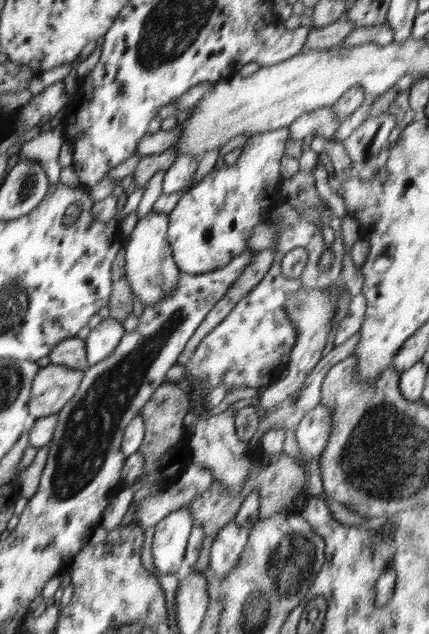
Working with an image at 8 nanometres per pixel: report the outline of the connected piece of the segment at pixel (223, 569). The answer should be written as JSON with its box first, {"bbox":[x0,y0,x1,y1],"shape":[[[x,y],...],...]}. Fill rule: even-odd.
{"bbox":[208,521,250,578],"shape":[[[235,521],[225,524],[214,537],[210,547],[208,570],[222,578],[234,569],[247,543],[250,530],[239,527]]]}

